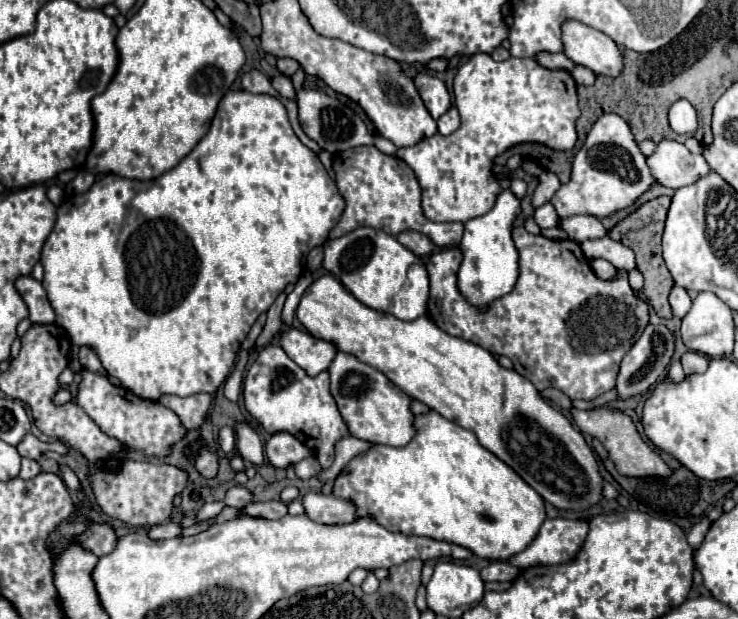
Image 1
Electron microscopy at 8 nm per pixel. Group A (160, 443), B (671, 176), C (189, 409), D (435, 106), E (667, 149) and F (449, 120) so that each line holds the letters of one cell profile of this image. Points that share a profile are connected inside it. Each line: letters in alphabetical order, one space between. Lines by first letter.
A
B E
C
D
F

